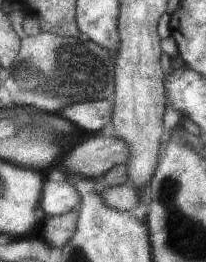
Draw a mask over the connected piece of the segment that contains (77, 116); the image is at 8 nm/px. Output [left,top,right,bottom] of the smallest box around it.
[58,100,113,134]

